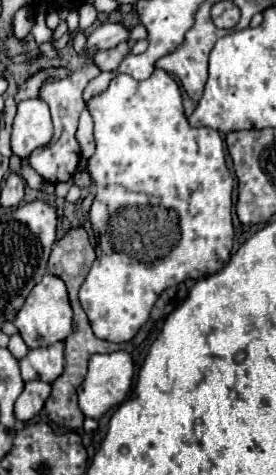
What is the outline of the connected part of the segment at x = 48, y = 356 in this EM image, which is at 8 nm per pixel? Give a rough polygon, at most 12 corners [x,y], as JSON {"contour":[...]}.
{"contour":[[64,346],[30,350],[20,360],[24,382],[54,382],[64,372]]}

